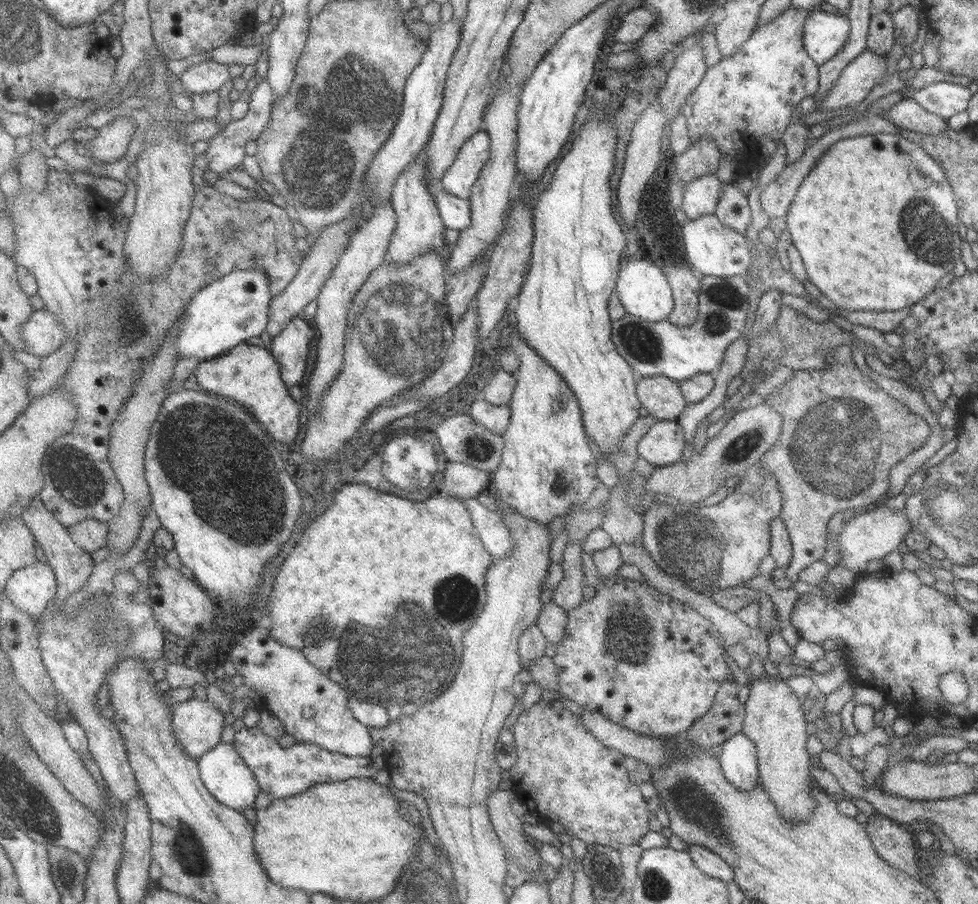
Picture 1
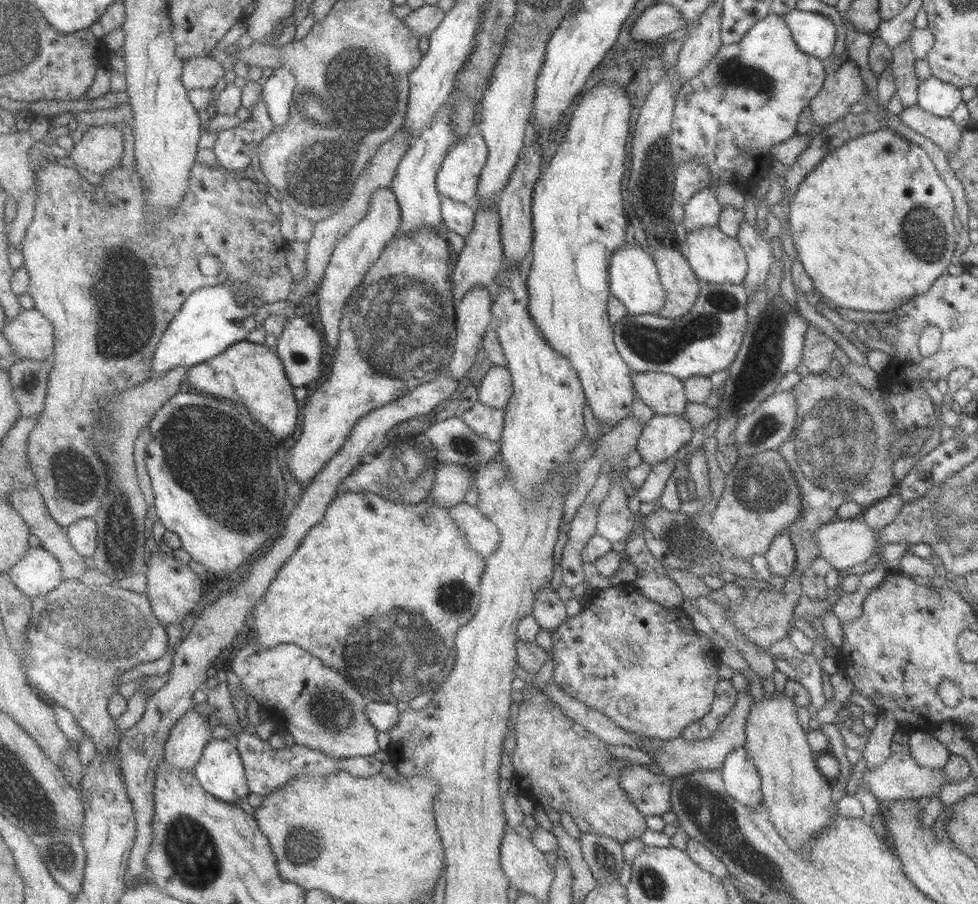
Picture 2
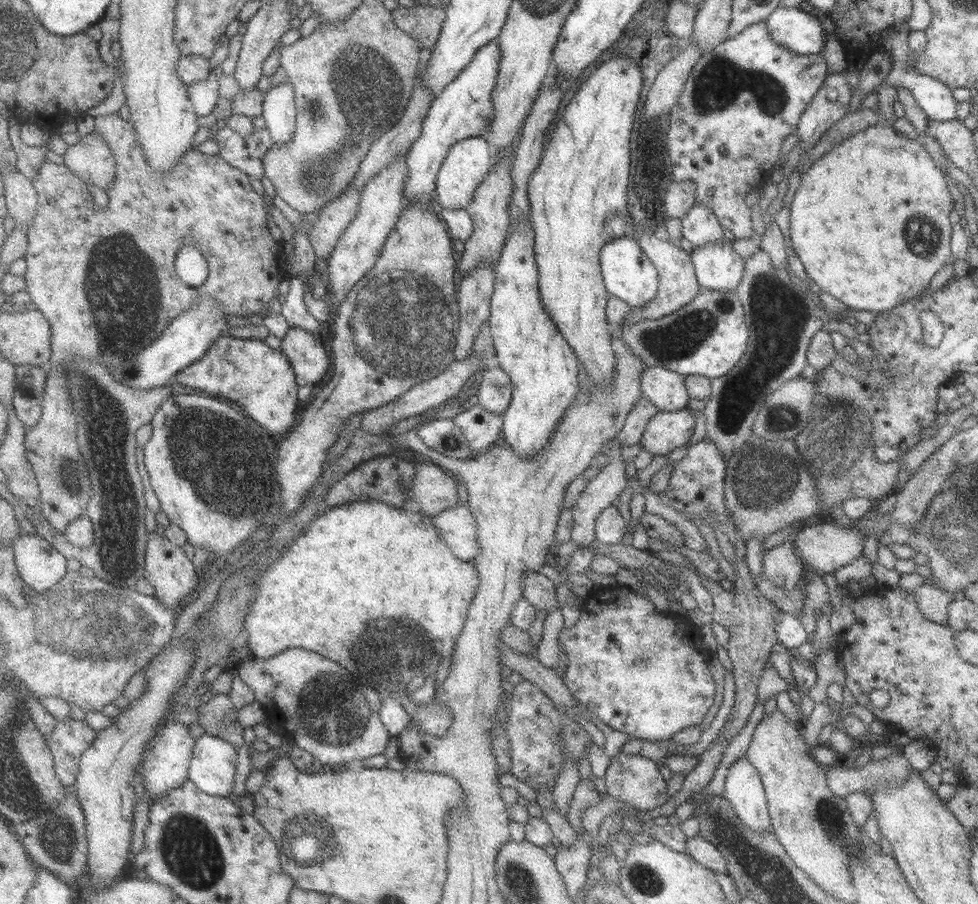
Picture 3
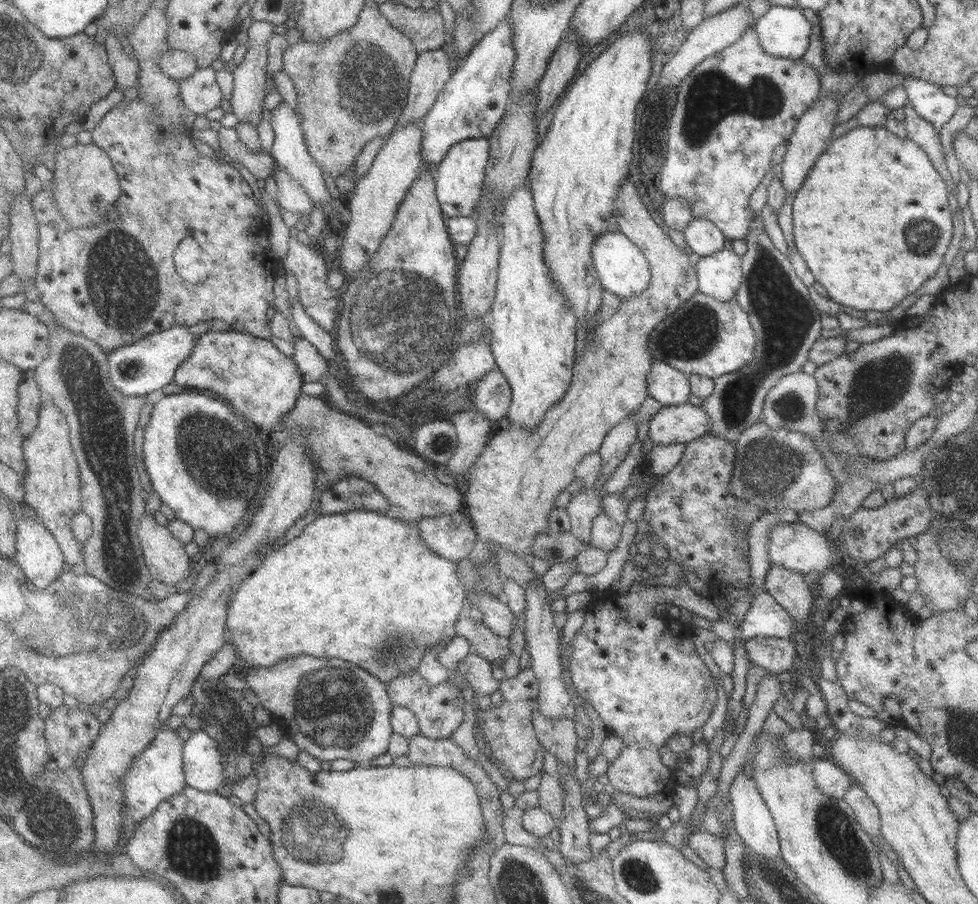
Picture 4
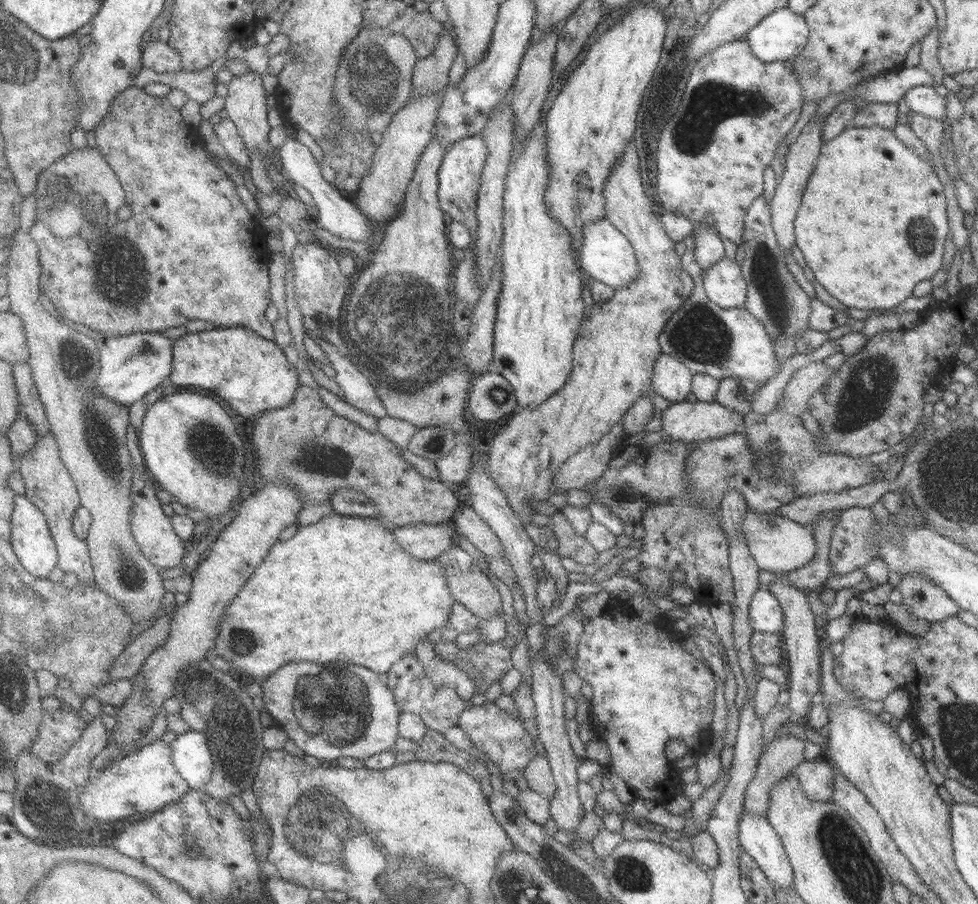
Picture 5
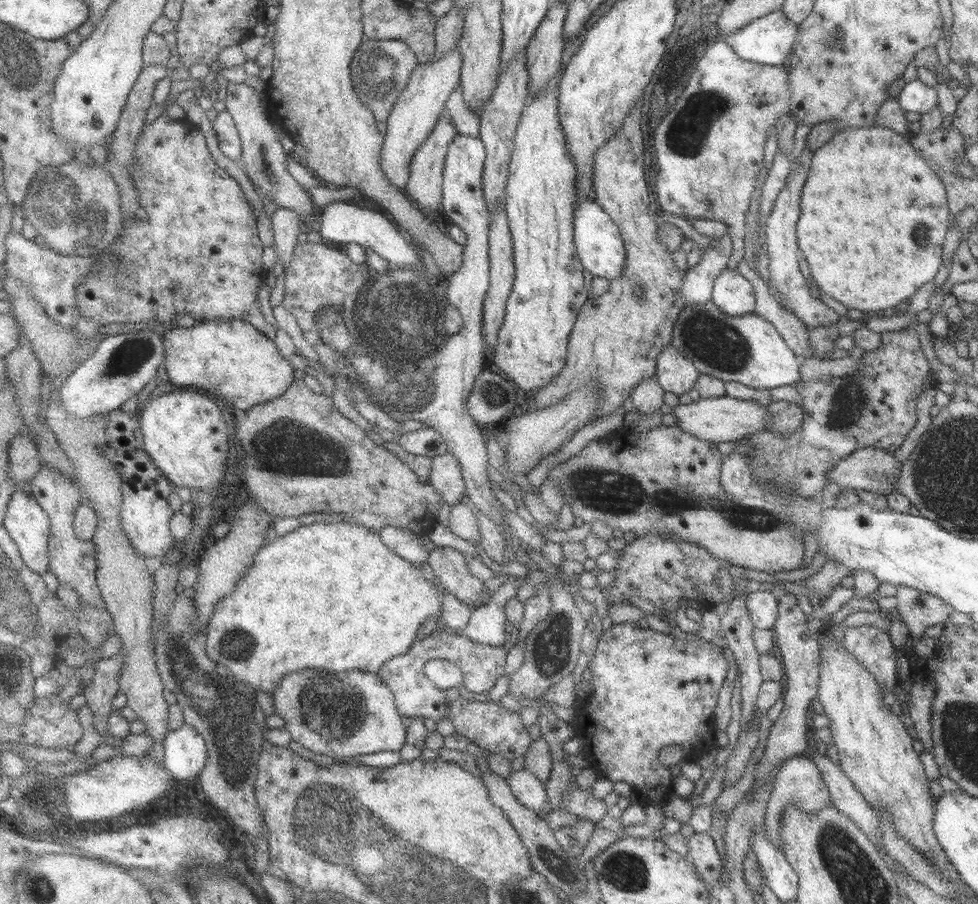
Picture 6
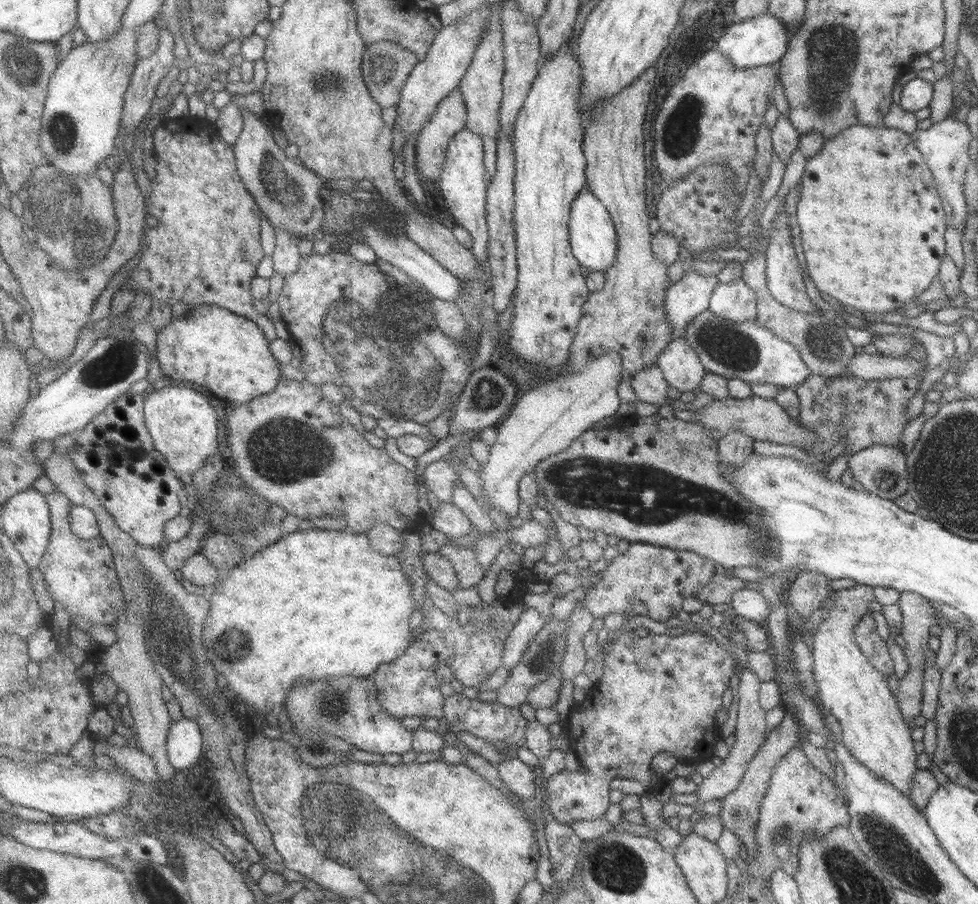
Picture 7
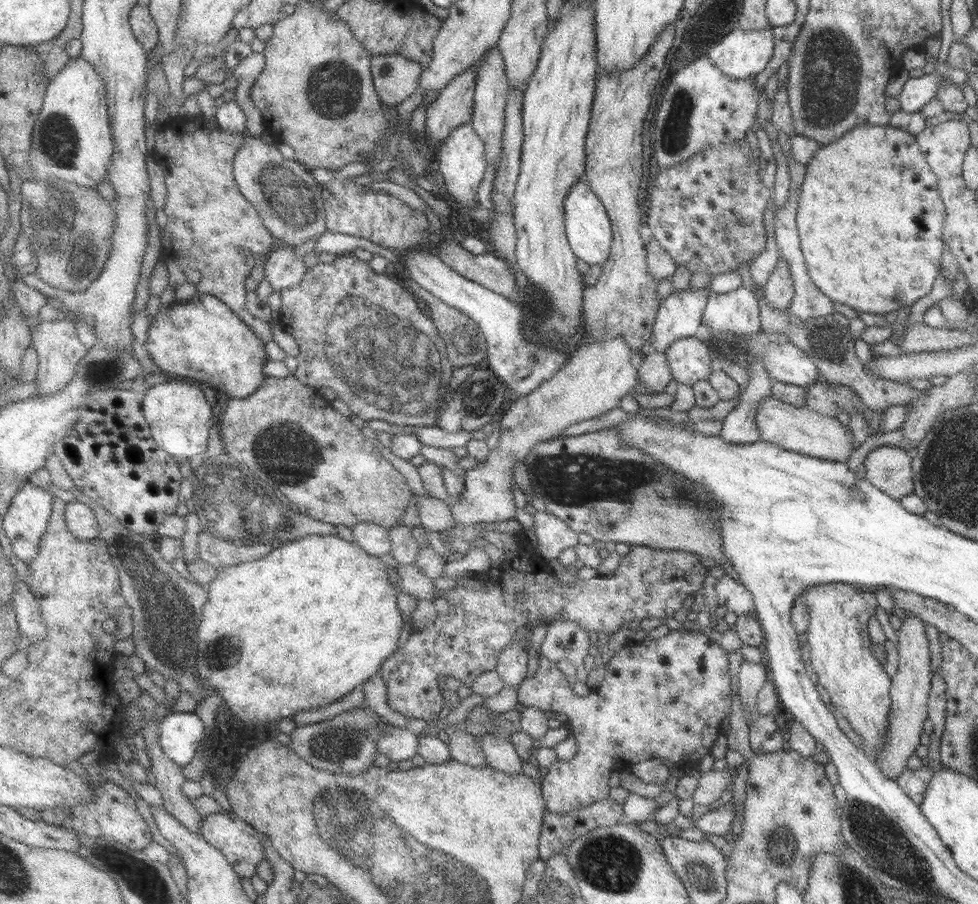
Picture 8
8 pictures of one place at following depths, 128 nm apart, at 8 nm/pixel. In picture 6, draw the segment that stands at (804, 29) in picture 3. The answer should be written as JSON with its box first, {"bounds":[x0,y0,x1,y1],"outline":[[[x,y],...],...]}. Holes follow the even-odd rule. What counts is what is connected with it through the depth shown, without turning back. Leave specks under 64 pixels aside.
{"bounds":[726,10,799,66],"outline":[[[782,10],[770,12],[754,21],[750,21],[744,28],[736,30],[726,37],[726,44],[740,56],[740,59],[767,64],[770,66],[782,65],[787,57],[793,53],[794,44],[798,39],[799,24],[791,22]]]}

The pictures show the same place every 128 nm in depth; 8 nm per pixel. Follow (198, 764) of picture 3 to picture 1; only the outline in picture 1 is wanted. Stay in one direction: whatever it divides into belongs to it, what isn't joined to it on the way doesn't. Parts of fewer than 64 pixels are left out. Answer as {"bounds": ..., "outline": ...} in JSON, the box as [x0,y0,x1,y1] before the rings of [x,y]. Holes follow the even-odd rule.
{"bounds":[200,742,263,812],"outline":[[[222,742],[205,754],[200,760],[201,773],[207,787],[212,794],[222,802],[244,812],[248,808],[256,809],[258,806],[258,796],[262,794],[263,786],[260,784],[259,776],[255,770],[247,763],[244,755],[236,748],[235,744]]]}

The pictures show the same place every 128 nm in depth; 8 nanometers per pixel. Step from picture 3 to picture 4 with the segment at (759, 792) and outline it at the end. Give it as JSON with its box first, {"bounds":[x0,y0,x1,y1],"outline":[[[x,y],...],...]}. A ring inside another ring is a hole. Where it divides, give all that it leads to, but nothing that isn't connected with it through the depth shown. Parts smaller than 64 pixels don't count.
{"bounds":[728,771,782,860],"outline":[[[740,771],[732,781],[728,797],[733,806],[734,828],[746,846],[759,855],[765,856],[768,860],[782,857],[779,834],[772,813],[763,799],[756,781],[750,775]]]}

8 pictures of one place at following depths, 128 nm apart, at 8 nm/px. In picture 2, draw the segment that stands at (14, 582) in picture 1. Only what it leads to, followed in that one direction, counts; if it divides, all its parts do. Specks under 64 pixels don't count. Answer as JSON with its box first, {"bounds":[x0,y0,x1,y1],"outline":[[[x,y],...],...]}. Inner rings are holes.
{"bounds":[10,545,64,601],"outline":[[[42,545],[31,547],[24,560],[10,571],[16,587],[36,601],[64,584],[62,563]]]}

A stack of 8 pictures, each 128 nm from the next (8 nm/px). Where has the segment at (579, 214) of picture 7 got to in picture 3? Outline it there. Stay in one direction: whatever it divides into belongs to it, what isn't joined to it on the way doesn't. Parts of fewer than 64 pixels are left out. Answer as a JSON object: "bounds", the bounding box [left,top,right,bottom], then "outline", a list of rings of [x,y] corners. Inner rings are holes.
{"bounds":[600,235,659,309],"outline":[[[632,235],[608,242],[600,251],[600,261],[607,291],[616,298],[624,300],[633,309],[642,308],[656,298],[659,291],[659,274],[650,258],[643,252],[639,241]]]}

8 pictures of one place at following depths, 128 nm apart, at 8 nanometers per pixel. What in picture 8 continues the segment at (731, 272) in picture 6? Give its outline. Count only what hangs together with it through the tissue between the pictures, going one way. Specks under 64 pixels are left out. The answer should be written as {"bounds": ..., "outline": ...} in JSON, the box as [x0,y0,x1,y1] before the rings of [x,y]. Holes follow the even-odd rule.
{"bounds":[702,288,761,335],"outline":[[[736,288],[720,294],[711,291],[702,325],[712,333],[749,335],[761,332],[759,304],[753,289]]]}

